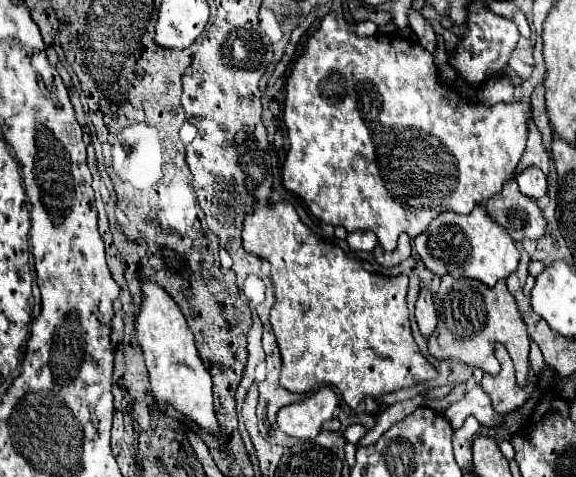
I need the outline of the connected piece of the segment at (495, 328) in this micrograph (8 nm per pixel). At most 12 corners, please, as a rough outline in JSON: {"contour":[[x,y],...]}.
{"contour":[[444,275],[434,359],[496,375],[494,345],[530,371],[528,333],[504,281]]}

